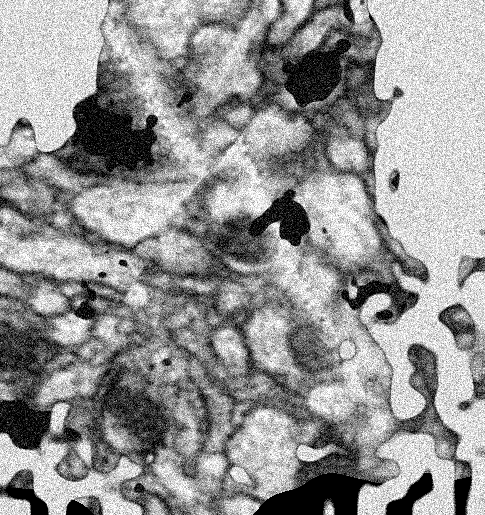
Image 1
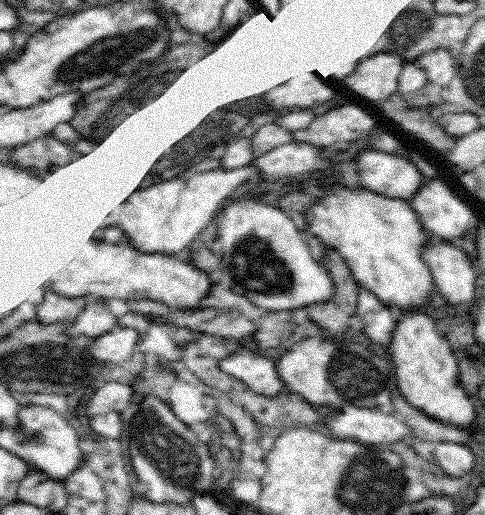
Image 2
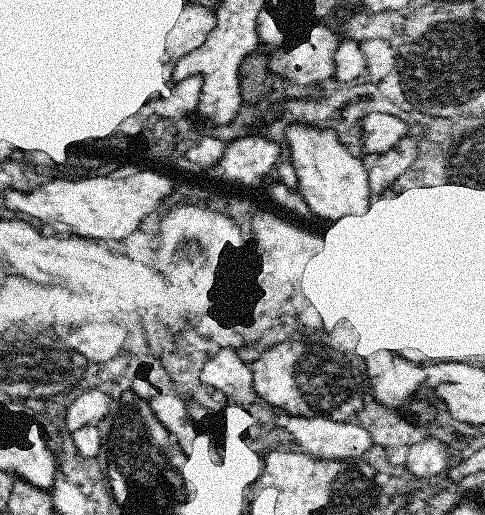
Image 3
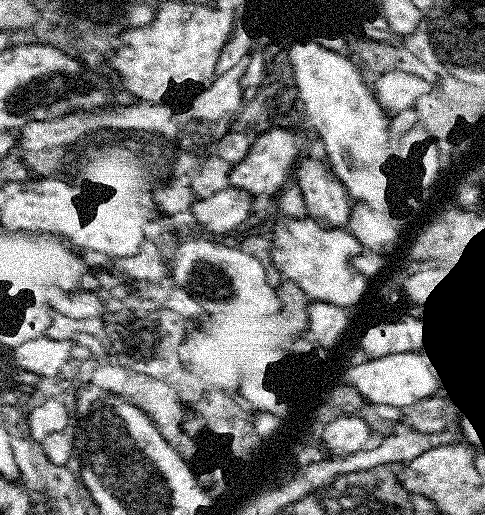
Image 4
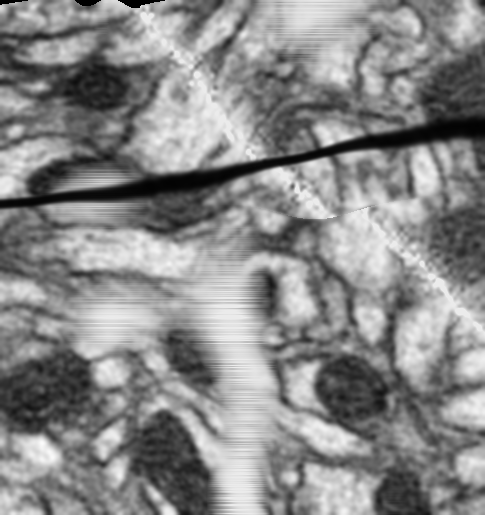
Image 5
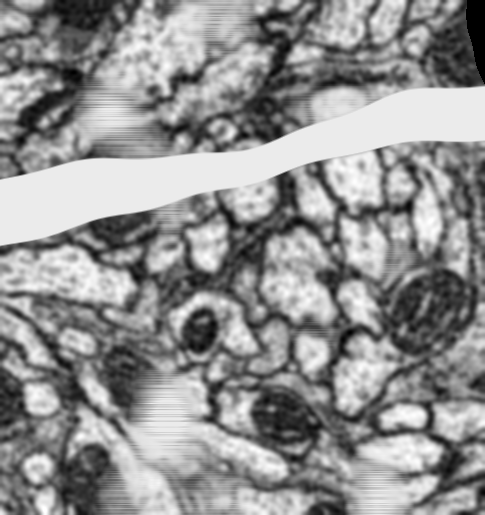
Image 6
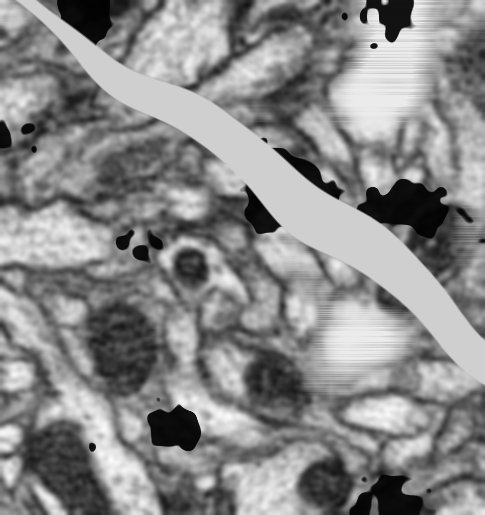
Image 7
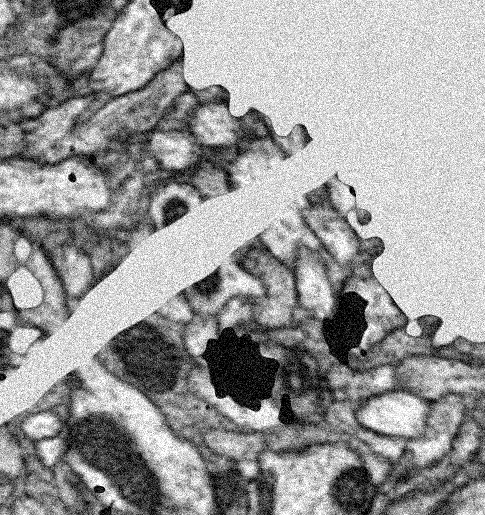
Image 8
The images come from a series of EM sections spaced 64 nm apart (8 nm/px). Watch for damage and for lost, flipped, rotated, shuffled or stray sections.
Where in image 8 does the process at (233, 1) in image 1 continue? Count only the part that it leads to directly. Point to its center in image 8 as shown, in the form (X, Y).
(150, 34)

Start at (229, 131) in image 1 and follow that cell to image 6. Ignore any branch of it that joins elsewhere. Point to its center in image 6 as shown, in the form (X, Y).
(204, 200)

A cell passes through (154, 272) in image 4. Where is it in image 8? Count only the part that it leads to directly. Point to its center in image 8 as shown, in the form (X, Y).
(127, 199)

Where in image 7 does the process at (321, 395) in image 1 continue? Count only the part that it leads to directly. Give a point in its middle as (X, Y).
(223, 422)

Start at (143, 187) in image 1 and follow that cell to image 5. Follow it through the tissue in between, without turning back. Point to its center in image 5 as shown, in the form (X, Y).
(126, 250)

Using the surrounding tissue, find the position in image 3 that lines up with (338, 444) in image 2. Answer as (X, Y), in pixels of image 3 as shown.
(321, 466)

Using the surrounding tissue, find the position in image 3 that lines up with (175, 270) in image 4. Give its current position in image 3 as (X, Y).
(156, 252)

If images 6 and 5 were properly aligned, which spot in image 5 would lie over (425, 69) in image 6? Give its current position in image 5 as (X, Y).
(422, 117)

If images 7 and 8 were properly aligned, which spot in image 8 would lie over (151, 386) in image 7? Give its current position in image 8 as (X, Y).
(184, 386)

